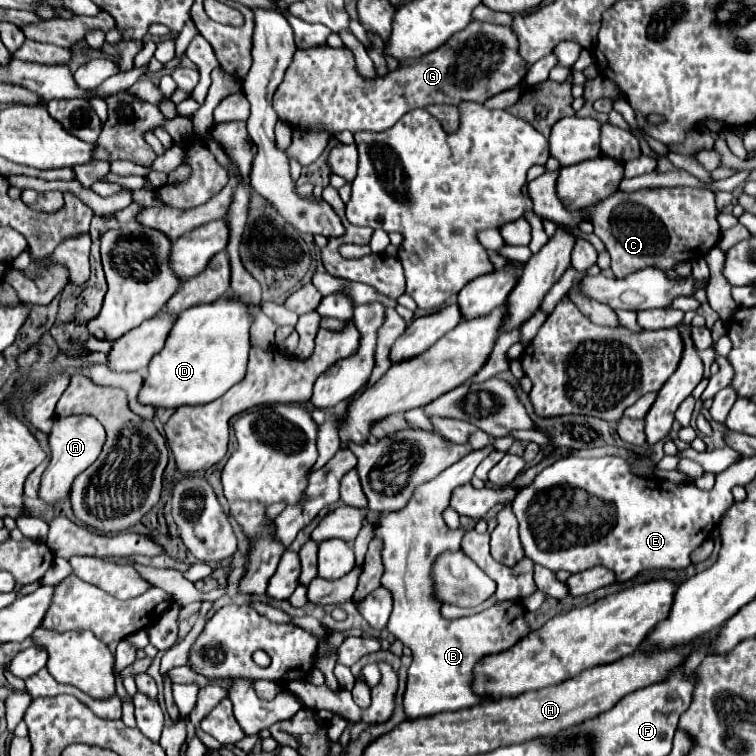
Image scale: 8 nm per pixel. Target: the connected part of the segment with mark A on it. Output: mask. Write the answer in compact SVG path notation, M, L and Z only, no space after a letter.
M74 414L74 416L66 416L66 418L56 418L54 428L48 438L50 438L52 458L42 476L40 498L44 502L56 502L60 498L68 498L74 478L78 474L82 474L90 464L94 464L94 460L100 456L100 450L106 440L106 430L94 416Z

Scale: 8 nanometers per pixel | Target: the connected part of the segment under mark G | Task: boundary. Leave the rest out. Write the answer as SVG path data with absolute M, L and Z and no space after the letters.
M472 20L454 36L462 36L462 42L454 48L446 42L430 54L402 60L400 68L390 70L386 76L376 76L374 80L364 80L358 74L354 54L346 46L330 48L322 44L296 50L282 84L274 92L274 110L280 120L290 122L298 130L328 130L330 134L342 130L382 132L392 128L414 108L484 102L490 96L512 90L524 80L528 68L518 54L518 38L512 28Z

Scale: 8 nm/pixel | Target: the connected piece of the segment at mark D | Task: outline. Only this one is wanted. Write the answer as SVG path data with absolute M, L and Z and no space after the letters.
M224 296L224 298L218 298L218 302L196 304L184 310L168 334L166 346L162 348L162 352L158 352L152 358L146 380L144 380L144 388L140 390L138 400L154 408L178 408L184 404L206 404L206 402L220 398L226 390L238 384L246 374L248 352L250 352L250 324L254 320L250 312L250 304L252 302L244 298Z

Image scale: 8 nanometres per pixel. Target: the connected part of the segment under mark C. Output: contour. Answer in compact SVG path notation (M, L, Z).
M560 168L554 172L546 172L540 178L528 182L528 192L534 202L534 212L540 218L548 218L558 224L568 224L568 226L578 226L582 220L592 222L596 228L596 236L606 244L610 258L612 258L612 272L616 278L624 278L636 270L642 270L644 266L660 266L662 270L672 270L676 262L680 260L698 260L706 256L710 248L716 246L718 236L720 236L720 226L718 226L718 212L714 204L714 194L704 188L690 188L690 186L676 186L676 188L640 188L636 192L622 192L618 190L616 194L604 198L598 204L592 204L582 210L566 210L566 206L560 202L556 194L556 180L558 180Z

